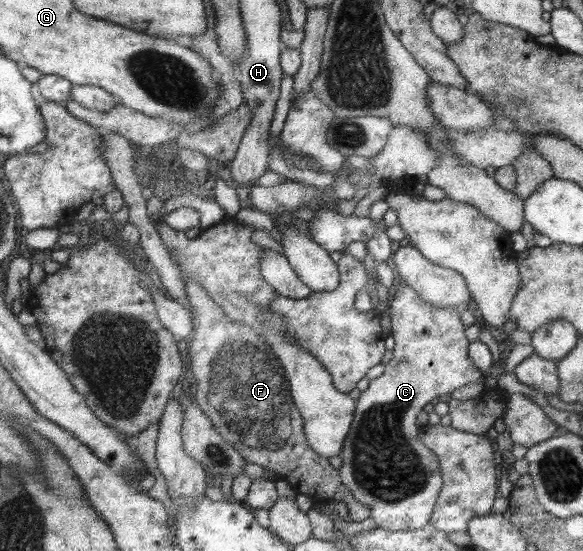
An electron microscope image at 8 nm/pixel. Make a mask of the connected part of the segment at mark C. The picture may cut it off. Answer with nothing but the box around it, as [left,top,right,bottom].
[338,281,483,531]

